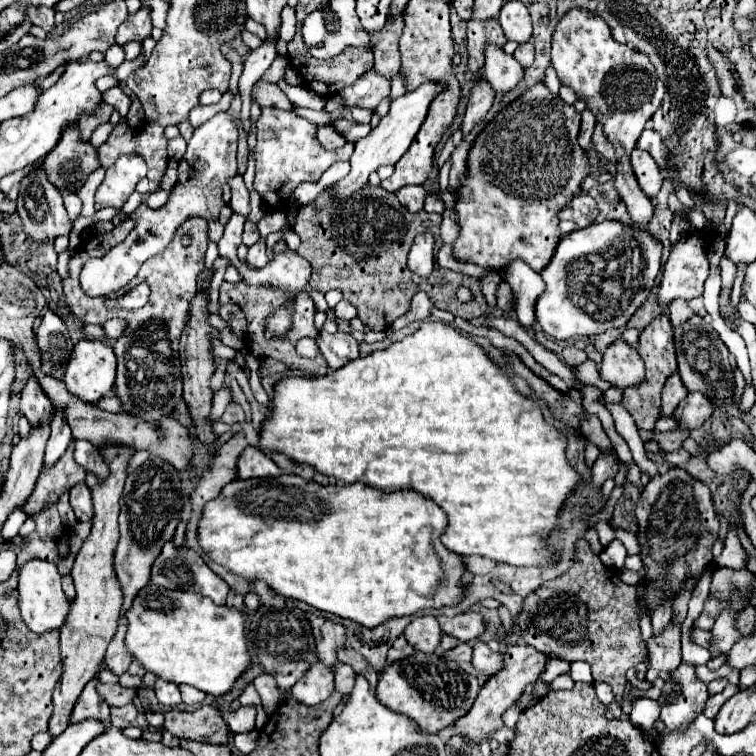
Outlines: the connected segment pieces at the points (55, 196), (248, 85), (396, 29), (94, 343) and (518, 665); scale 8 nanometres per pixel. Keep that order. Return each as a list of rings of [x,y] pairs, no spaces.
[[[42,167],[30,171],[20,181],[20,195],[18,195],[16,207],[18,207],[18,215],[20,215],[22,223],[24,223],[24,231],[34,241],[48,241],[48,239],[54,239],[58,235],[68,235],[72,231],[74,221],[68,217],[68,213],[66,213],[66,209],[62,205],[62,195],[56,189],[56,185],[50,183],[48,173]]]
[[[266,35],[266,39],[262,41],[262,45],[258,49],[254,49],[248,55],[248,61],[244,63],[244,71],[240,75],[238,81],[238,89],[240,89],[240,97],[242,97],[242,111],[240,111],[240,121],[242,121],[242,129],[246,133],[246,137],[250,135],[250,95],[252,95],[252,87],[258,79],[262,79],[262,75],[266,73],[266,69],[270,67],[270,63],[274,61],[276,53],[276,43],[278,37],[276,35]]]
[[[402,15],[394,21],[388,21],[382,31],[370,33],[370,41],[374,45],[374,69],[382,73],[384,77],[394,79],[396,73],[400,71],[400,51],[398,51],[398,41],[404,29],[404,19]]]
[[[80,339],[64,373],[64,383],[76,397],[96,403],[112,387],[116,377],[116,355],[100,339]]]
[[[514,645],[508,647],[508,653],[504,655],[504,669],[500,673],[496,673],[494,677],[488,679],[488,683],[482,685],[472,709],[466,713],[466,717],[458,719],[454,729],[458,733],[464,733],[468,739],[472,739],[474,743],[480,743],[484,739],[488,739],[488,733],[494,729],[502,729],[502,713],[516,703],[516,699],[524,693],[524,687],[528,683],[534,683],[538,679],[538,675],[544,671],[544,665],[550,657],[534,651],[530,645]]]

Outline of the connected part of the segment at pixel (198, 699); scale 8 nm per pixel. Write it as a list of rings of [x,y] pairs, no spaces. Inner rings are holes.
[[[182,685],[182,687],[180,687],[180,693],[182,693],[182,701],[184,701],[186,705],[202,703],[204,697],[206,697],[206,693],[202,693],[200,689],[194,689],[194,687],[190,687],[190,685]]]

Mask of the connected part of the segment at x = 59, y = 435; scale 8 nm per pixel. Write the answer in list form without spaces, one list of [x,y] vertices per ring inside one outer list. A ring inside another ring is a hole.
[[[56,413],[54,415],[54,423],[52,423],[52,435],[48,439],[46,445],[46,457],[44,457],[44,467],[54,465],[54,461],[58,461],[58,457],[62,457],[62,453],[66,451],[68,443],[72,441],[70,437],[70,427],[66,423],[64,413]]]

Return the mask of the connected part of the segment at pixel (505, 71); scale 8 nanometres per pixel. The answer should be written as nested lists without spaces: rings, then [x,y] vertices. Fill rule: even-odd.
[[[488,43],[484,49],[484,77],[494,85],[496,93],[508,93],[512,91],[518,81],[522,79],[522,67],[518,61],[504,53],[502,47]]]

